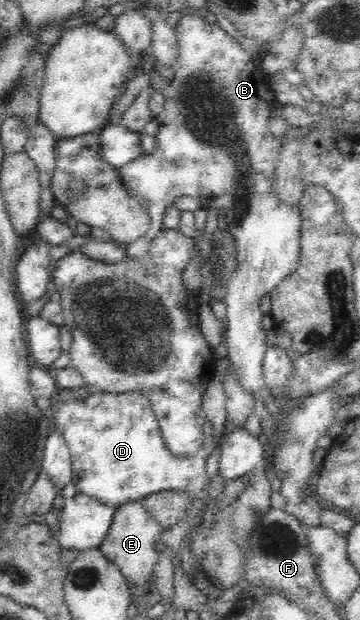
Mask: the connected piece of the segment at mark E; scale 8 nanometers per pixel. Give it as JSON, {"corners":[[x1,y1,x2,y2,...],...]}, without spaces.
{"corners":[[133,500,116,508,109,534,99,549,103,556,121,571,136,593,147,589,147,585,153,581,154,568,161,552,159,542,165,530,152,516,149,516,140,500]]}

